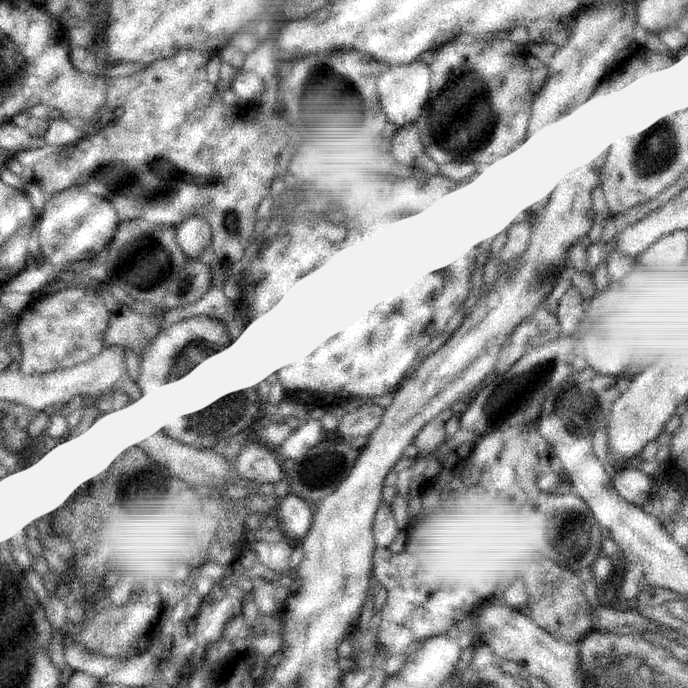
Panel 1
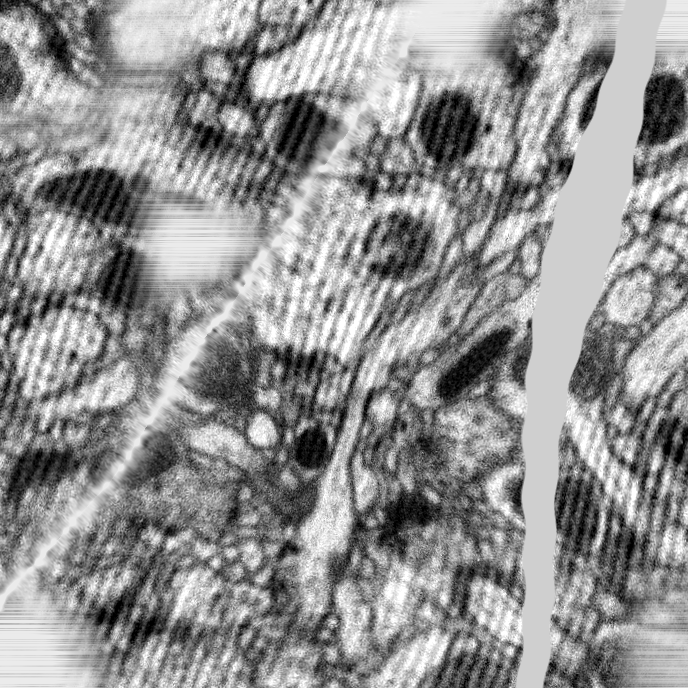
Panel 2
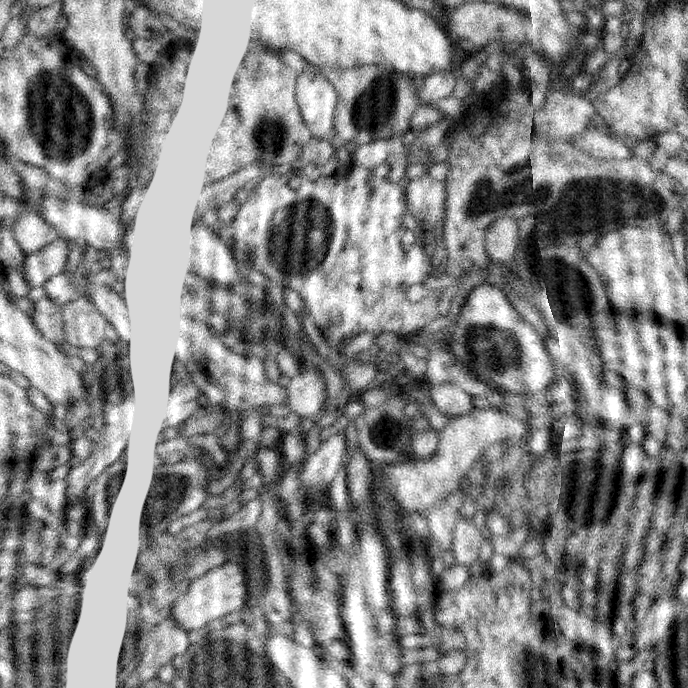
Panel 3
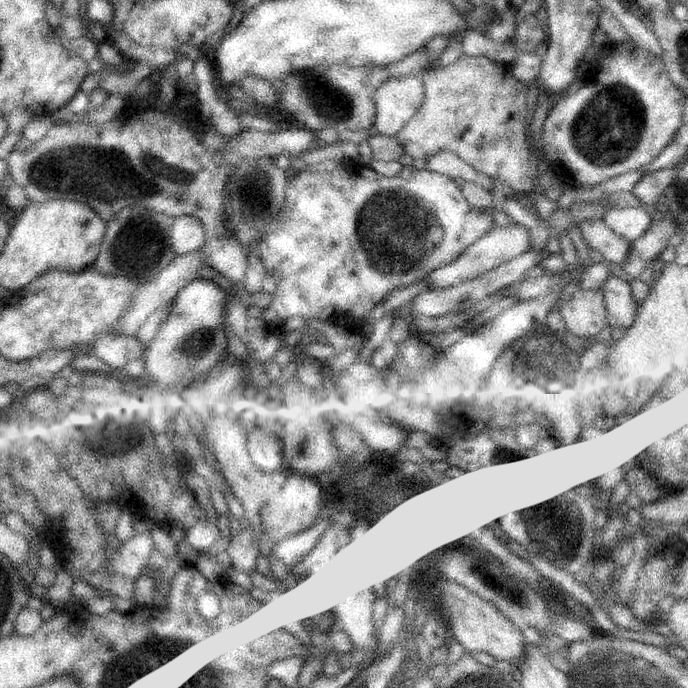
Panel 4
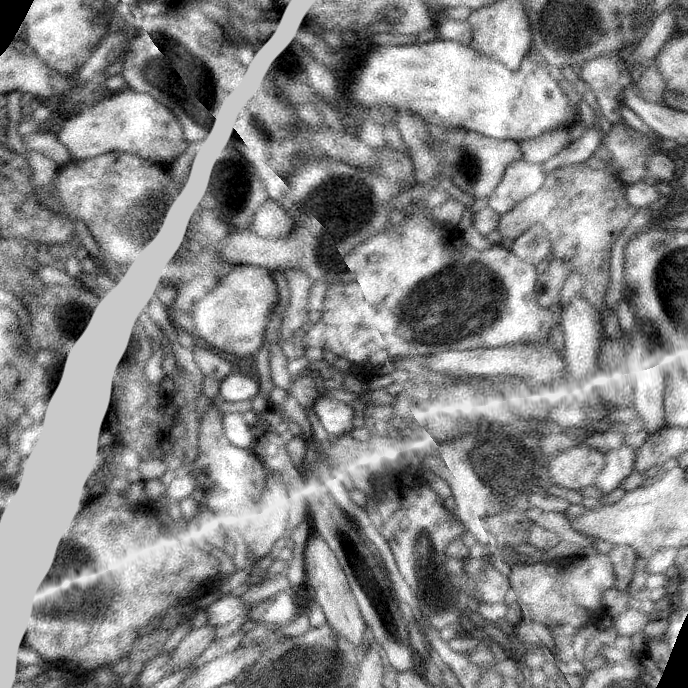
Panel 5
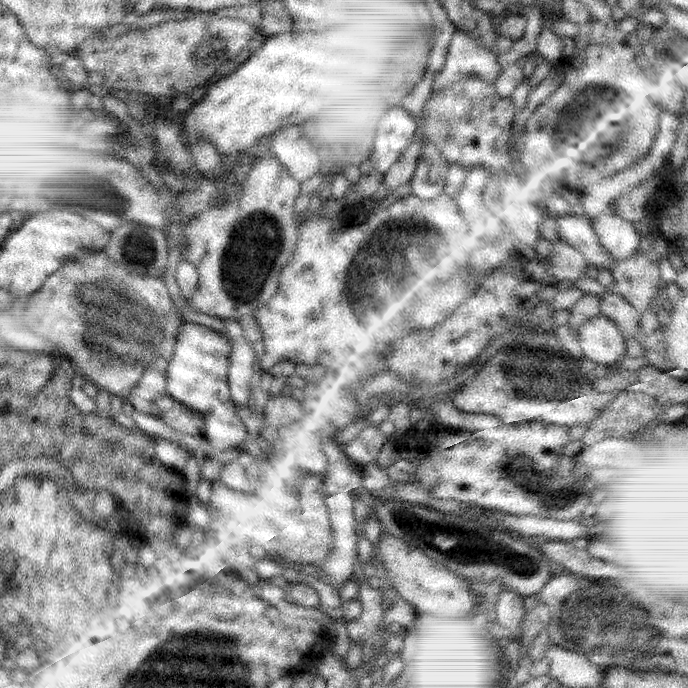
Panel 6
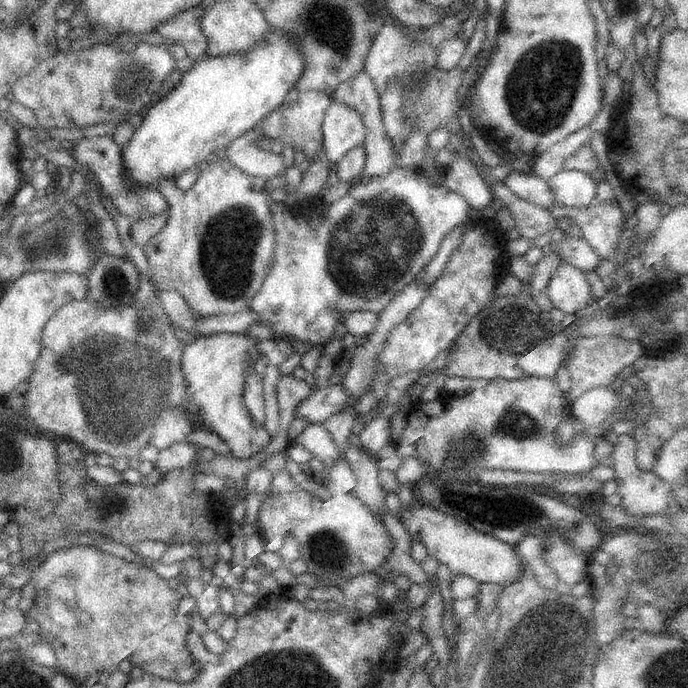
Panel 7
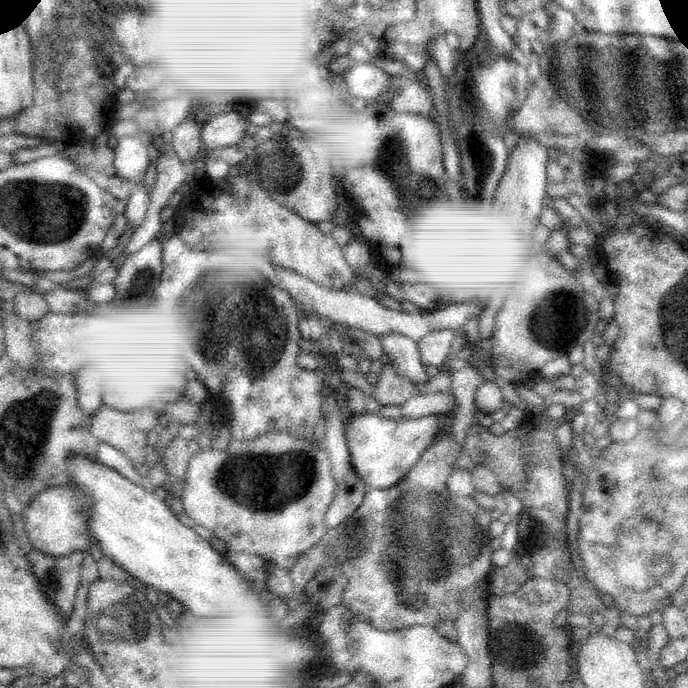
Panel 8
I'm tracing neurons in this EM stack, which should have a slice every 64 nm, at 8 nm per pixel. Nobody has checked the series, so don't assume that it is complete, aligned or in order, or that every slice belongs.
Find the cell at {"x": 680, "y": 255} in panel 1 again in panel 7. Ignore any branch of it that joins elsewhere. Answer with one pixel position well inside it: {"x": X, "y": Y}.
{"x": 574, "y": 189}

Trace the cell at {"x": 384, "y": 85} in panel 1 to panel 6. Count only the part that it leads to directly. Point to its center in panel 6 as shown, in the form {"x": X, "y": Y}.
{"x": 396, "y": 129}

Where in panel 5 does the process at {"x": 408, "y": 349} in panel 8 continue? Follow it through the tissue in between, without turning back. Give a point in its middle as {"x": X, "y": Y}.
{"x": 336, "y": 417}

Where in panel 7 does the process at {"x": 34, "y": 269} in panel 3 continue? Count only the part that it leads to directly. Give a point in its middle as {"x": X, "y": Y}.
{"x": 530, "y": 186}

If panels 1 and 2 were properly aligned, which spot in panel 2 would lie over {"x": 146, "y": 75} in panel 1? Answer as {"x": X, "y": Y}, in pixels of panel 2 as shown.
{"x": 135, "y": 93}

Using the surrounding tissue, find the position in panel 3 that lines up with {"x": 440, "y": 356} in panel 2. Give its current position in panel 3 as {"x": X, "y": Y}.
{"x": 238, "y": 358}

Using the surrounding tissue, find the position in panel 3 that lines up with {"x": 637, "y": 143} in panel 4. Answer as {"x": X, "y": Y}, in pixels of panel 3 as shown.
{"x": 36, "y": 136}

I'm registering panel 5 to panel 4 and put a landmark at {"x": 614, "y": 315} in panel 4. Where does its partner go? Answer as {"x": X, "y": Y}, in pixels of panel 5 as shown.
{"x": 601, "y": 485}

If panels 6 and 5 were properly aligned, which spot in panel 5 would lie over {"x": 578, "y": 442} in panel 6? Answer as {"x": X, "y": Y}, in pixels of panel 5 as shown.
{"x": 466, "y": 547}

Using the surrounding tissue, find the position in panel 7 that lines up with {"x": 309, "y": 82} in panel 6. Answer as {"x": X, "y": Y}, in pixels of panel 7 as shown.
{"x": 245, "y": 94}

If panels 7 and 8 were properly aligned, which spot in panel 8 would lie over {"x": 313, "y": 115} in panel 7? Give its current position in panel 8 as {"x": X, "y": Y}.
{"x": 114, "y": 421}

